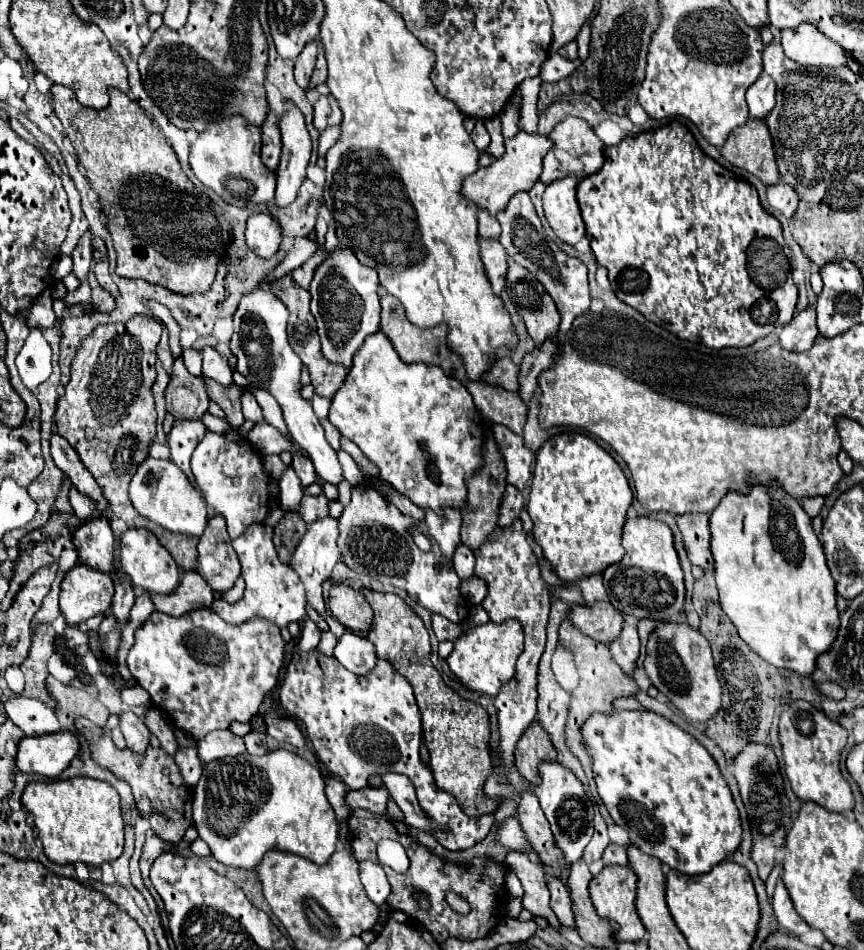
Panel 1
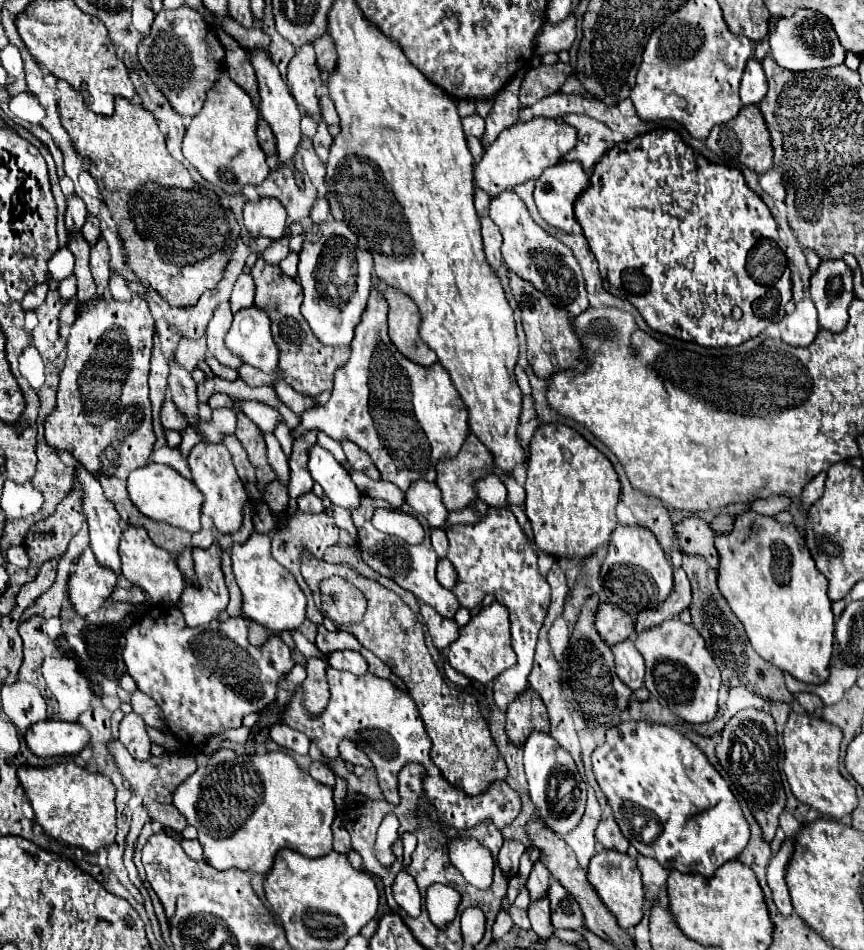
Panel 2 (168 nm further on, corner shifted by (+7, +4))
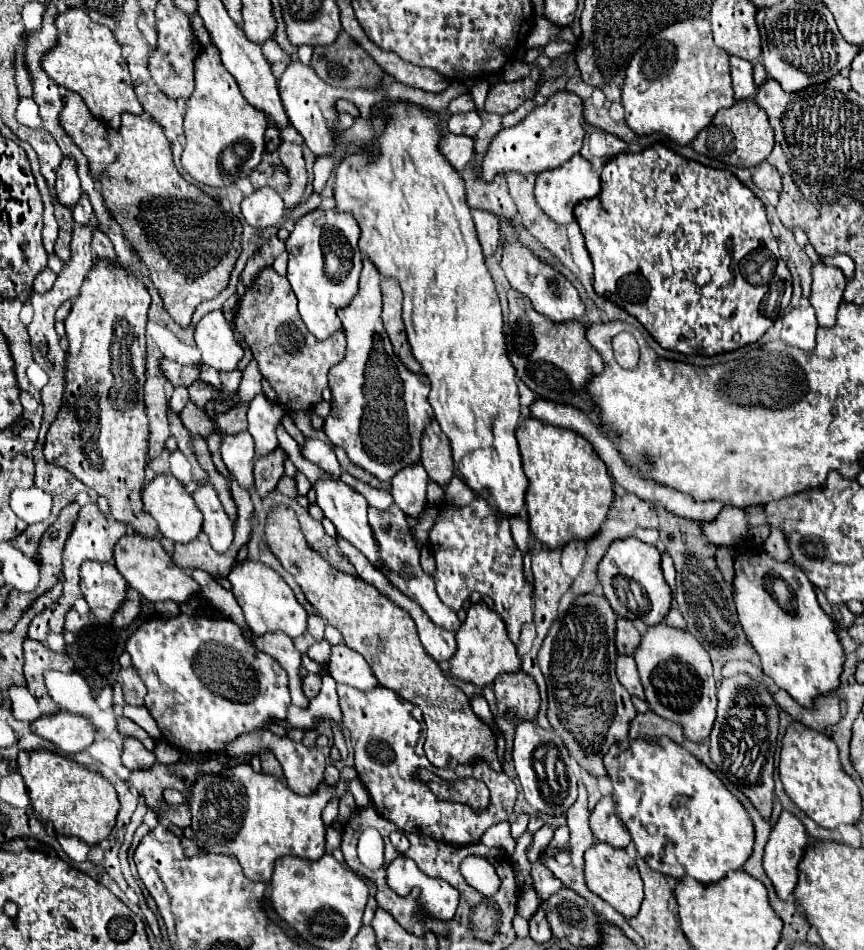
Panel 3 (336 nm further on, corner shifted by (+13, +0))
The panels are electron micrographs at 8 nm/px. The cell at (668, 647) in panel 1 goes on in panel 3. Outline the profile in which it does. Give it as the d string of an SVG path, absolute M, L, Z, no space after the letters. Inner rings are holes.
M656 624L642 636L640 648L634 652L646 702L652 712L682 726L690 742L702 742L710 736L716 720L716 680L712 676L712 662L702 644L686 630Z

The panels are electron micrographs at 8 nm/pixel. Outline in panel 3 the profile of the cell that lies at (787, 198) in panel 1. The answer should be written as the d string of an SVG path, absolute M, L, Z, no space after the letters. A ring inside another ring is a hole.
M766 160L752 168L752 180L754 180L754 184L756 184L758 188L762 188L762 190L772 188L772 190L780 192L780 188L782 188L782 182L780 182L780 174L778 174L778 170L772 168Z

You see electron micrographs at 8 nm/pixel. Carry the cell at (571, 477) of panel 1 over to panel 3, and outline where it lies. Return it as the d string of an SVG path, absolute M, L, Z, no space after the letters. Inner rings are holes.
M526 418L516 430L524 474L528 476L526 506L530 530L548 548L562 548L572 540L590 540L594 536L614 500L612 478L606 464L592 444L578 432Z

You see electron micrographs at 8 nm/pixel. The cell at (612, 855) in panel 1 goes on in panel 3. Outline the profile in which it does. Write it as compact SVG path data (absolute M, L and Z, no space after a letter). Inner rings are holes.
M602 796L602 800L596 804L590 814L590 828L600 842L606 842L614 848L626 848L630 842L630 834L626 828L622 828L622 820L618 820L612 796Z

